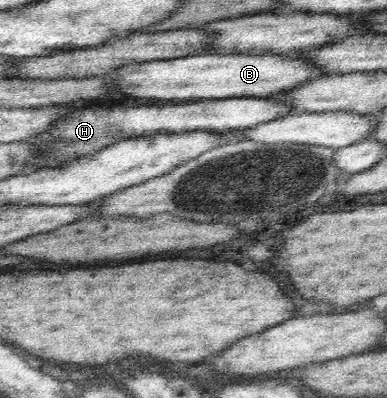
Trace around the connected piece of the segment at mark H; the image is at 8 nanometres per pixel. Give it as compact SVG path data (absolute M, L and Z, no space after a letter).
M272 96L183 102L167 104L164 107L157 105L127 107L125 105L112 109L73 110L67 116L59 118L59 122L49 126L49 130L25 139L25 143L39 145L39 150L37 150L39 154L35 158L31 158L29 166L23 170L23 173L49 167L60 167L77 160L79 157L88 157L116 142L117 137L130 139L149 137L155 133L193 133L200 130L211 131L211 133L232 133L291 114L297 114L297 112L291 112L289 105L277 101Z

